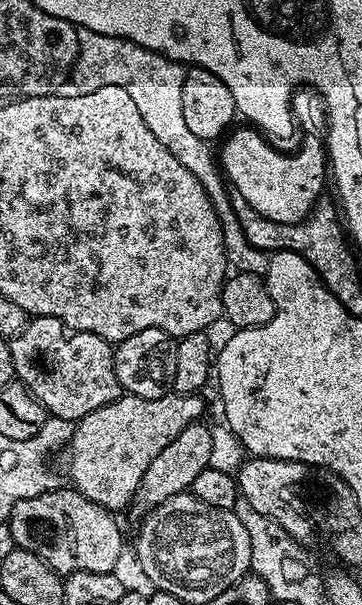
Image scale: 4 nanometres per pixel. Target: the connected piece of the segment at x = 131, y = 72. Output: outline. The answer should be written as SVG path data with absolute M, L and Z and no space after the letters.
M79 31L79 56L69 72L69 78L75 82L74 90L82 93L101 89L105 85L121 85L141 112L141 121L149 125L149 133L201 181L205 193L211 198L215 211L220 217L231 215L231 202L227 196L224 176L217 162L216 152L211 152L212 144L208 140L197 137L185 125L185 113L181 110L181 85L185 81L187 71L184 64L174 63L164 55L145 49L128 39L121 39L117 35L102 35L92 31Z

